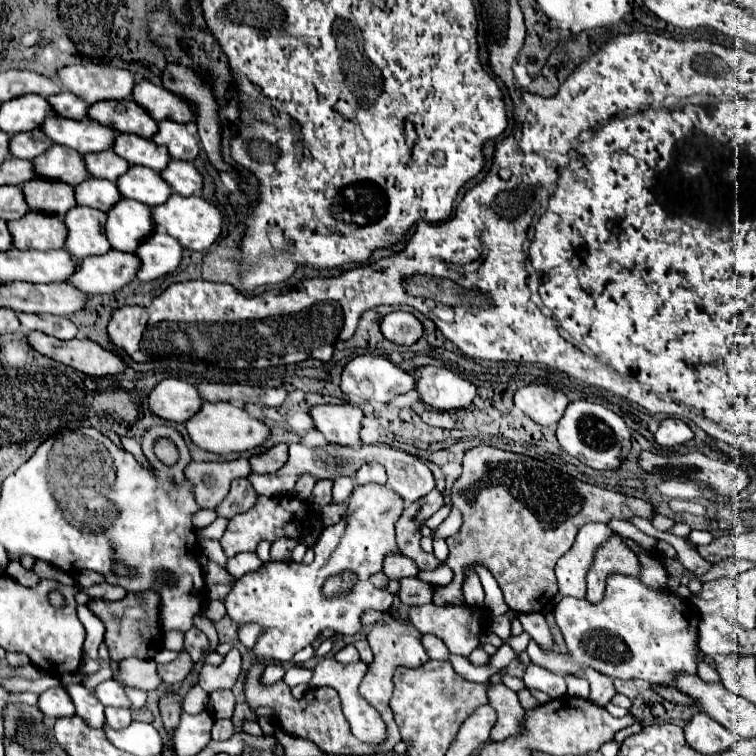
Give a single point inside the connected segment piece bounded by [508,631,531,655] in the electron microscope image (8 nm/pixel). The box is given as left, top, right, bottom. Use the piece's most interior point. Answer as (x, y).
(519, 643)

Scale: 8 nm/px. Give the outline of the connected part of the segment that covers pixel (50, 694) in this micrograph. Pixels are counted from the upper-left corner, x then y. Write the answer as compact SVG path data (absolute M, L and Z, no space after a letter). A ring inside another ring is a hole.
M56 686L56 688L42 692L38 700L38 708L50 718L74 716L74 704L70 702L70 696L66 694L64 686Z

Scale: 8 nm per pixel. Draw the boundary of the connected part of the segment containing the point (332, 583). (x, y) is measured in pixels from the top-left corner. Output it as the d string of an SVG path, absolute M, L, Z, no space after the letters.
M342 572L340 576L332 576L324 582L322 586L322 594L326 598L334 598L334 596L346 596L352 592L356 584L356 576L352 572Z

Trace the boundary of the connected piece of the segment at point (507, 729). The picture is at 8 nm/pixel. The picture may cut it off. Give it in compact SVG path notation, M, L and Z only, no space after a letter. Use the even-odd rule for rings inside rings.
M490 684L490 706L498 712L498 720L490 732L492 740L506 740L510 736L518 736L524 732L524 716L526 710L520 706L516 692L506 688L504 684Z

